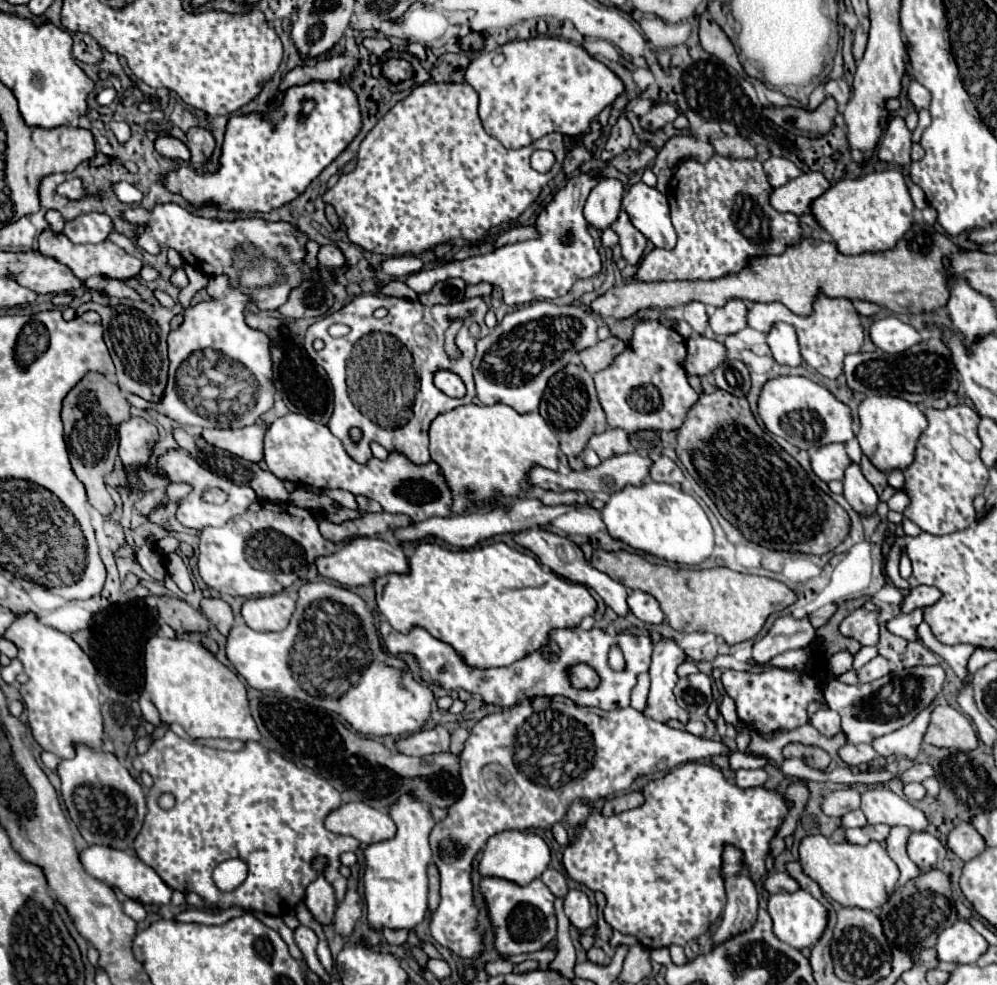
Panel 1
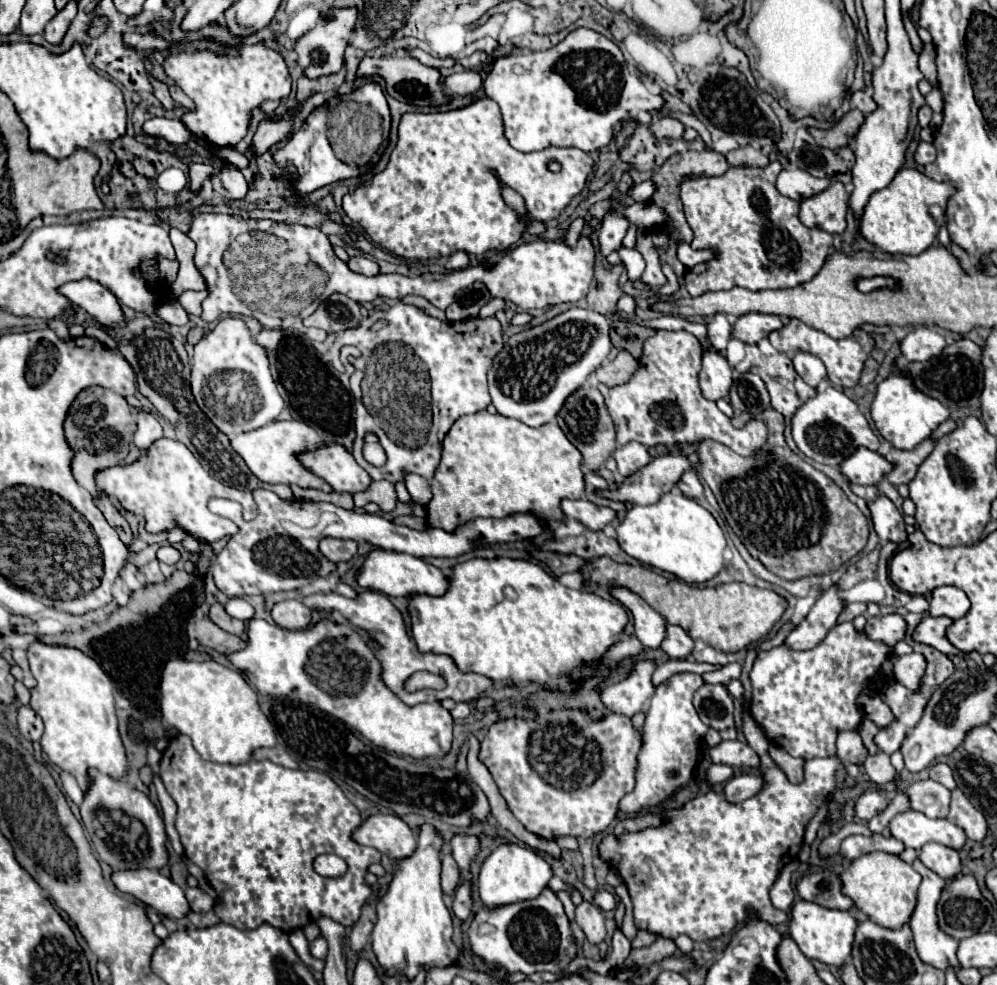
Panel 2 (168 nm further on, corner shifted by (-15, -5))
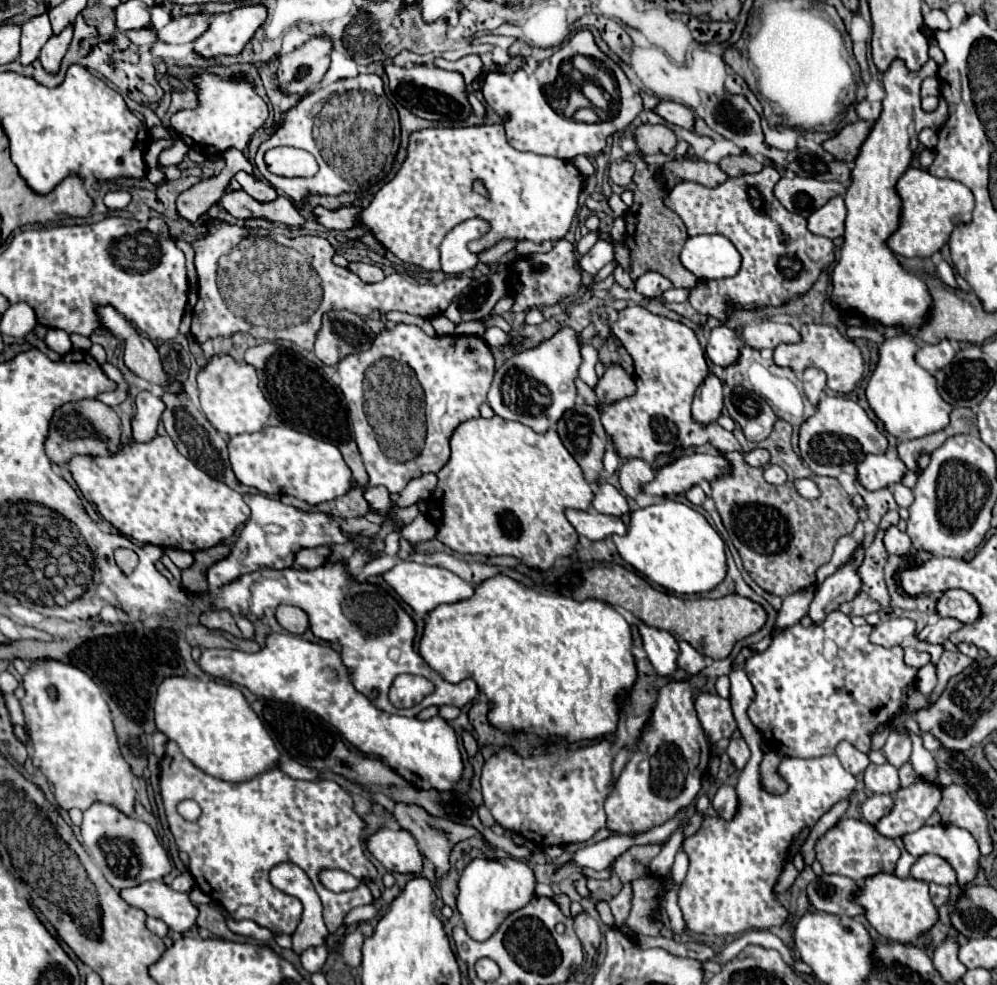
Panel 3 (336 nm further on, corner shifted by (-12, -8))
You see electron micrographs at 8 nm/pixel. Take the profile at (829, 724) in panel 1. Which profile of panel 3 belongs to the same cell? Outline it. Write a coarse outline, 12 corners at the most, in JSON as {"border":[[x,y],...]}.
{"border":[[839,743],[835,755],[849,773],[863,773],[869,757],[849,743]]}

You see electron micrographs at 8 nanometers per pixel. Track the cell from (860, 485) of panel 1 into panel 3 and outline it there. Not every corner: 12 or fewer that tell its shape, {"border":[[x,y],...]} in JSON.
{"border":[[897,527],[885,531],[889,555],[913,559],[913,545],[907,533]]}

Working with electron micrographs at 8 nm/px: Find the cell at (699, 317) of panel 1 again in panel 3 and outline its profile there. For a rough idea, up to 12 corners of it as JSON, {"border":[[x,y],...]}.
{"border":[[725,325],[709,335],[705,353],[719,367],[739,357],[739,337]]}

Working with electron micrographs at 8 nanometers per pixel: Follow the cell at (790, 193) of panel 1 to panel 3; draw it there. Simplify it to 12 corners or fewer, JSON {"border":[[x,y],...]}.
{"border":[[843,197],[809,217],[809,231],[829,239],[845,231]]}

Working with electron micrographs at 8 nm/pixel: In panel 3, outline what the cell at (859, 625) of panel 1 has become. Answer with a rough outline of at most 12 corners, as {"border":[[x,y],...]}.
{"border":[[881,621],[871,641],[881,647],[901,645],[915,633],[915,621]]}

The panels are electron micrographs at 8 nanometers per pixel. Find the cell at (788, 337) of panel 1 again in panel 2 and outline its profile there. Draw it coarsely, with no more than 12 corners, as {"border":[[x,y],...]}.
{"border":[[794,352],[792,364],[808,386],[816,388],[826,378],[820,358]]}

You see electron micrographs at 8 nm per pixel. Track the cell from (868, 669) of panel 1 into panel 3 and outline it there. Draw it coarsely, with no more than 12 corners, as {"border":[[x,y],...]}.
{"border":[[905,647],[905,663],[923,667],[931,661],[929,653]]}

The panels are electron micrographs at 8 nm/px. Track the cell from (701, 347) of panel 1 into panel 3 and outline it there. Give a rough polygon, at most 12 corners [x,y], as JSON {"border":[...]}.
{"border":[[709,375],[693,399],[693,421],[709,425],[723,411],[723,385]]}

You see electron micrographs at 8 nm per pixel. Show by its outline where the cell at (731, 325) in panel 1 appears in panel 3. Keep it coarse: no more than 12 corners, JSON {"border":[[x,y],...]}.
{"border":[[765,321],[745,325],[743,339],[753,349],[799,343],[791,325]]}

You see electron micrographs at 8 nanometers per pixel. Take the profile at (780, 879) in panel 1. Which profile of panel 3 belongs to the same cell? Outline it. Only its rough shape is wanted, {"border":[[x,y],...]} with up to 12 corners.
{"border":[[821,875],[807,887],[815,909],[847,917],[865,913],[849,901],[859,885]]}

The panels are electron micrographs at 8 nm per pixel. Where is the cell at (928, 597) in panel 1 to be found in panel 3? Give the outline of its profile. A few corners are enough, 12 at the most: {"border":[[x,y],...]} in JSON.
{"border":[[951,589],[939,597],[937,613],[961,623],[981,617],[977,599]]}

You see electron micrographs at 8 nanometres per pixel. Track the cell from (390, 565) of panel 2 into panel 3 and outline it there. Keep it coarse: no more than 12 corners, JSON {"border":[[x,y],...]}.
{"border":[[399,561],[385,581],[415,613],[473,597],[455,573]]}

